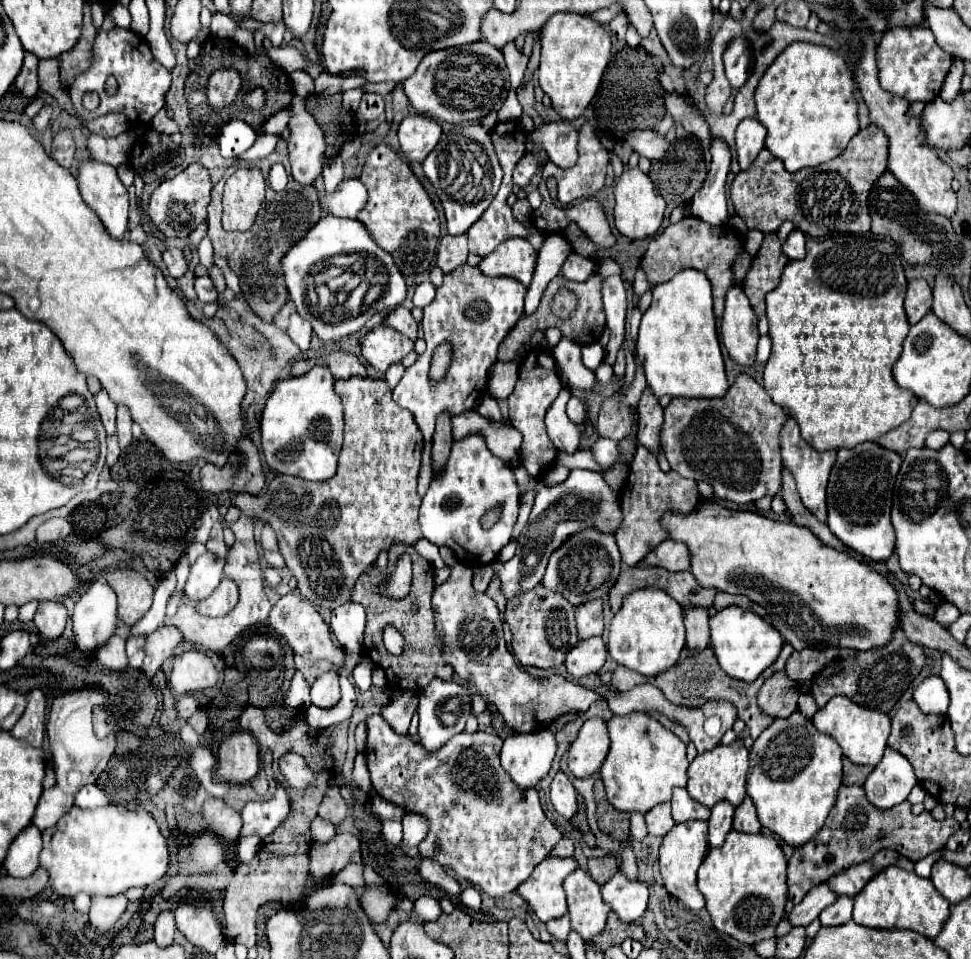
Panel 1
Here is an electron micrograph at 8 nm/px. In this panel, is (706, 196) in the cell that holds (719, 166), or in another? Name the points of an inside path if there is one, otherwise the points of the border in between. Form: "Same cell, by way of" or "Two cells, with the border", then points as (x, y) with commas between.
Same cell, by way of (718, 185)

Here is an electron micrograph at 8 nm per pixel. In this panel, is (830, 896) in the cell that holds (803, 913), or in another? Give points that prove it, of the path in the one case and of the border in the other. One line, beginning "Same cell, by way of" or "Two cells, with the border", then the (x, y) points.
Same cell, by way of (804, 908)

